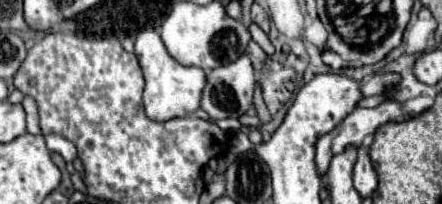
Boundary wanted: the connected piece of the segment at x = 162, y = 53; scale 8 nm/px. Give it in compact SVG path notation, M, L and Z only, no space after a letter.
M141 31L135 39L135 55L145 75L143 105L145 113L153 121L167 121L173 117L187 117L199 109L201 91L205 87L205 71L199 67L185 67L177 63L165 49L161 37L155 31Z

